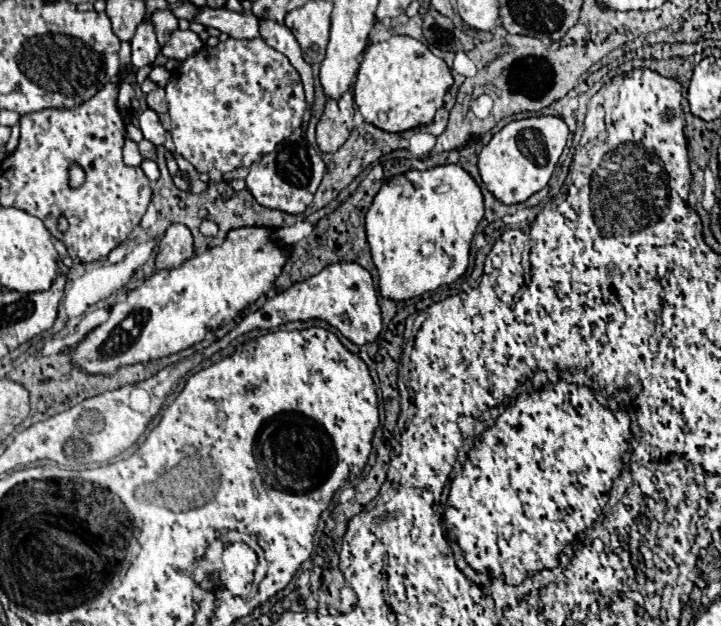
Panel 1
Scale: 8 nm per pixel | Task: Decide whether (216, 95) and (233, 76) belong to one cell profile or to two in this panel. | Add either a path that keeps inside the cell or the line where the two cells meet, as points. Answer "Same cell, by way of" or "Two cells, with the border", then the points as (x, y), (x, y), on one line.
Same cell, by way of (223, 85)

